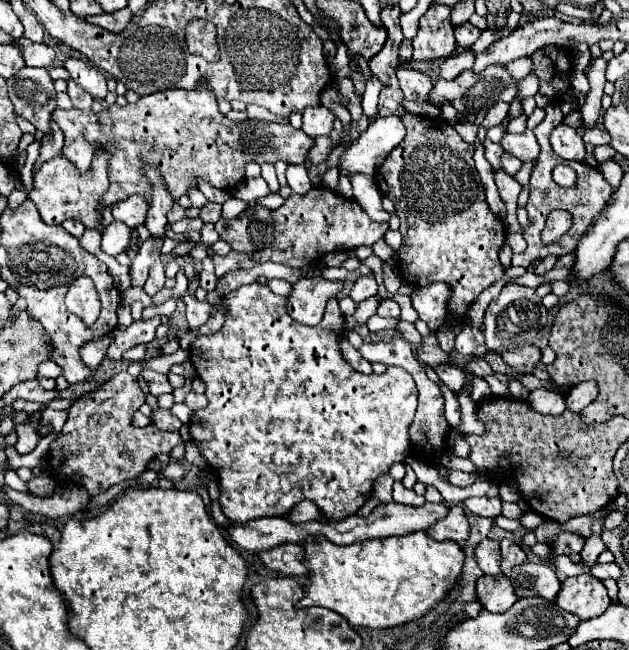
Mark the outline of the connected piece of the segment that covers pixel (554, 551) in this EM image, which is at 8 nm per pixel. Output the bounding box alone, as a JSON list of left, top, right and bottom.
[551,531,585,561]

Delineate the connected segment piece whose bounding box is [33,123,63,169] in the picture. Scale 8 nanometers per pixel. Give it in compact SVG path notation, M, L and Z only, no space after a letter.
M51 123L51 133L43 137L43 141L41 141L41 153L39 153L33 169L37 169L37 167L41 167L41 163L45 163L49 159L55 159L57 155L61 155L61 147L63 147L63 133L57 127L57 123Z

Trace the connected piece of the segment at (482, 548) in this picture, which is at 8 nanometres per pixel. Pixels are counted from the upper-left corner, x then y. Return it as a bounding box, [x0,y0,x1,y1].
[475,539,501,575]

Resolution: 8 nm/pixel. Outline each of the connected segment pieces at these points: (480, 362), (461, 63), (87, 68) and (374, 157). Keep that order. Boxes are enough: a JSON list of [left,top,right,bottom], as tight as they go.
[[467,357,493,377],[441,51,475,79],[63,57,107,99],[339,117,405,175]]

